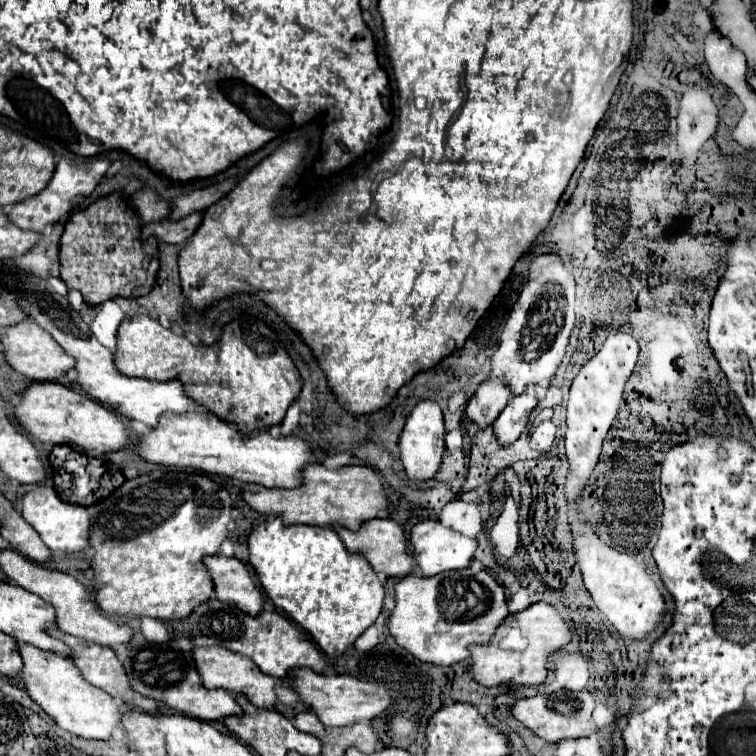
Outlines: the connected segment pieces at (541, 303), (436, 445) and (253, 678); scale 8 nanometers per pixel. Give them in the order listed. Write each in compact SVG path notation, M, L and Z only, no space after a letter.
M555 253L533 259L529 267L529 289L513 305L507 325L501 333L501 345L493 355L491 369L495 377L503 377L513 393L521 393L527 383L543 383L551 379L565 355L571 329L575 325L575 279L565 261Z
M423 399L413 407L411 415L407 417L401 439L399 439L399 453L401 453L403 469L405 469L409 479L415 479L415 481L431 479L437 473L441 459L443 459L443 453L445 453L443 411L441 411L441 405L437 401Z
M195 647L193 657L197 663L197 671L203 679L203 685L207 689L223 687L237 695L245 695L253 705L263 709L273 709L273 705L279 701L275 693L275 679L271 675L261 673L257 665L253 665L247 657L231 653L229 649L223 649L223 647Z

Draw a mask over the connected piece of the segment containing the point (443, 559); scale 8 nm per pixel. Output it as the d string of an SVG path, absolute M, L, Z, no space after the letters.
M433 519L421 521L411 529L411 551L413 551L415 561L425 577L433 577L437 573L451 571L451 569L467 569L473 561L477 545L479 545L477 539L465 537L465 535L457 533L455 529L445 527Z

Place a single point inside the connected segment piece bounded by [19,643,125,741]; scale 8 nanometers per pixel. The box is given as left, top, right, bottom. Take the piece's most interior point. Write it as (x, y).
(53, 682)

